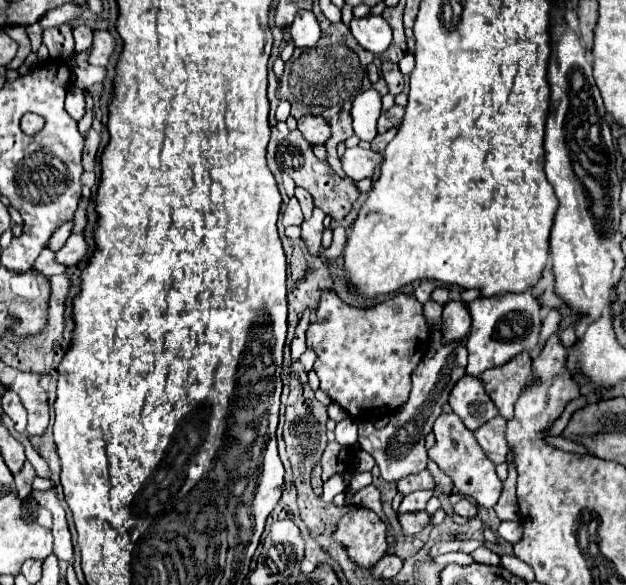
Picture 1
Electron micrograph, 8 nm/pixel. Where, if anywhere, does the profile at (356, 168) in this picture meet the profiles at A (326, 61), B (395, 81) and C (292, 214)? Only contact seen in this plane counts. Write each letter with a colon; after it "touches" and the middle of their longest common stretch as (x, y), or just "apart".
A: touches (343, 169)
B: apart
C: apart

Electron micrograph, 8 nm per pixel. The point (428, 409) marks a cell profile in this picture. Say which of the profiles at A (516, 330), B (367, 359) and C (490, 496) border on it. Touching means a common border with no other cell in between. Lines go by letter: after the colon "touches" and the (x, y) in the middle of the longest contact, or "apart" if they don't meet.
A: touches (467, 356)
B: touches (411, 386)
C: touches (434, 421)

